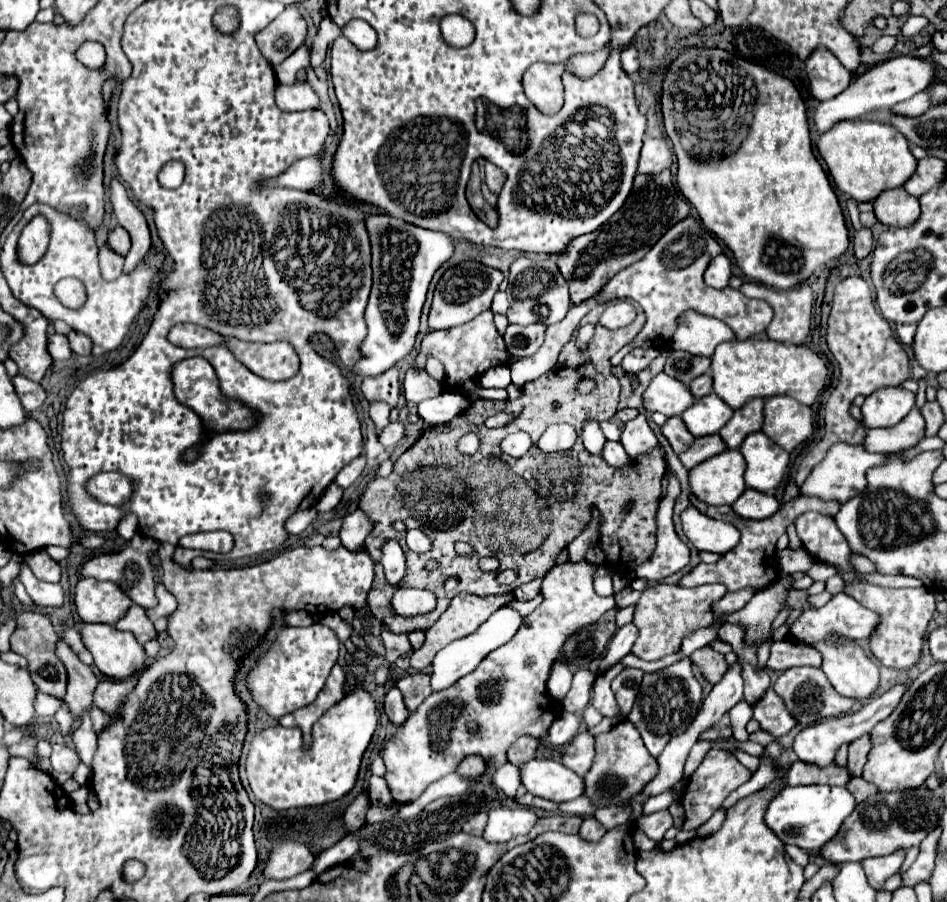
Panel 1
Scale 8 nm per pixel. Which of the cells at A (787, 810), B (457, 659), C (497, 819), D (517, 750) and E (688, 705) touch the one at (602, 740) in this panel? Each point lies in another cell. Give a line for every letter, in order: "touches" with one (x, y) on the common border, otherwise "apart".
A: apart
B: apart
C: apart
D: apart
E: touches (641, 738)

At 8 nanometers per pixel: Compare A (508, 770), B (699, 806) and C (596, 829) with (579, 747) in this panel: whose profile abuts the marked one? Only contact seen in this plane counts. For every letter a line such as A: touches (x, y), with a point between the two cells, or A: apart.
A: apart
B: apart
C: apart

